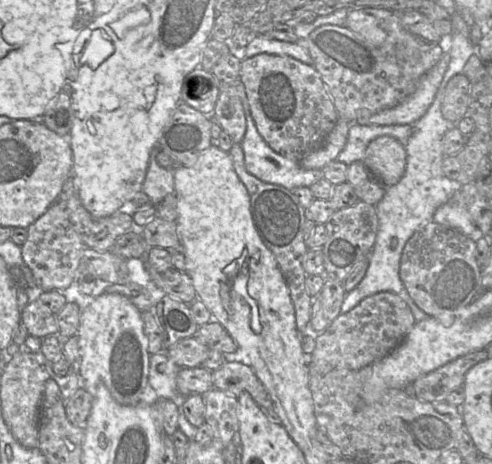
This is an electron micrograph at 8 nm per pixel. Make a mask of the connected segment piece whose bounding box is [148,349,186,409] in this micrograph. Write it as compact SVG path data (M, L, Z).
M167 349L150 355L148 383L158 398L173 401L180 409L186 396L177 389L176 377L181 368L170 358Z

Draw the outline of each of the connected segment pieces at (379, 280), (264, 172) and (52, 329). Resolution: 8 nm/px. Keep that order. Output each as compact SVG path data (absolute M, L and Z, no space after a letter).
M459 13L452 14L451 41L448 45L450 61L443 80L435 95L433 102L426 113L413 125L413 132L407 144L406 168L403 177L393 186L387 187L382 200L376 205L376 213L379 221L376 241L370 255L370 262L366 274L360 283L350 292L346 293L341 305L341 313L353 309L364 298L378 292L392 292L398 295L412 311L416 323L427 317L421 309L413 302L404 287L400 275L400 259L407 241L419 229L433 222L435 211L446 203L453 195L454 190L461 186L455 186L448 180L442 171L442 138L444 134L456 127L456 123L445 119L441 113L441 105L444 96L444 89L447 82L456 74L460 74L469 59L476 53L476 47L469 38L470 27Z
M237 80L237 90L244 108L246 118L246 133L240 142L244 153L246 170L263 182L279 185L288 190L292 190L296 187L309 188L313 183L324 178L321 170L305 169L299 164L299 162L292 161L280 155L279 153L276 153L268 145L268 143L263 139L256 128L255 122L250 112L245 87L241 80Z
M37 299L29 302L22 310L21 321L28 334L38 338L57 335L59 331L56 315Z

